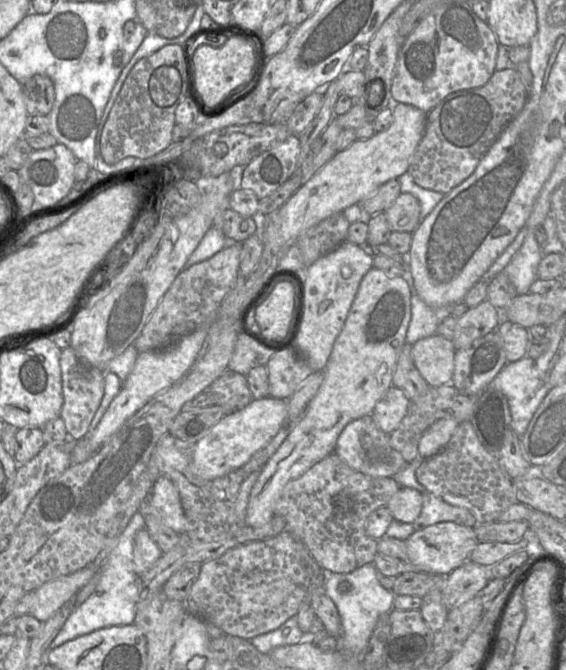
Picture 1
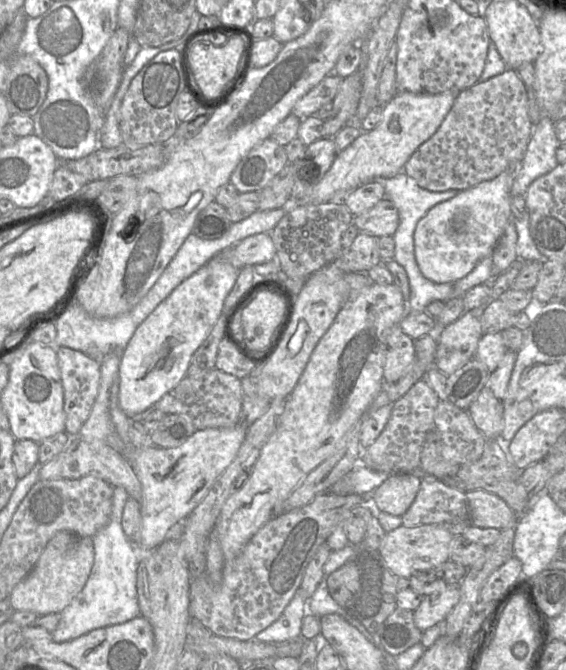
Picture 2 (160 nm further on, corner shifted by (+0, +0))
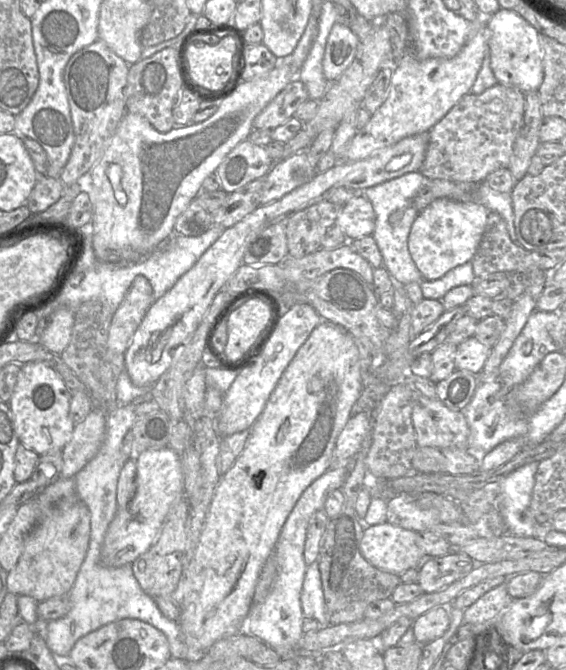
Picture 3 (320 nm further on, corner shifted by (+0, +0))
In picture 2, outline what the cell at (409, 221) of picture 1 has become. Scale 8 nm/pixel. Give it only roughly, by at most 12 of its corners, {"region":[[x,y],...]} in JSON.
{"region":[[385,197],[355,216],[359,232],[393,236],[399,225],[396,206]]}

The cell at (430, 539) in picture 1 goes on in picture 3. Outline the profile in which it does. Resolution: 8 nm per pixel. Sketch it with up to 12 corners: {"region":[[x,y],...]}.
{"region":[[387,522],[365,526],[360,551],[400,575],[426,559],[417,535]]}

